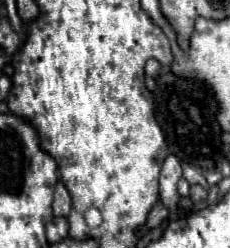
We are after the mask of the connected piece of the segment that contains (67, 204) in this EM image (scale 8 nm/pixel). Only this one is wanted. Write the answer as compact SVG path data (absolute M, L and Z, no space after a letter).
M63 182L55 186L55 200L53 200L53 214L55 216L69 216L71 212L71 196Z

